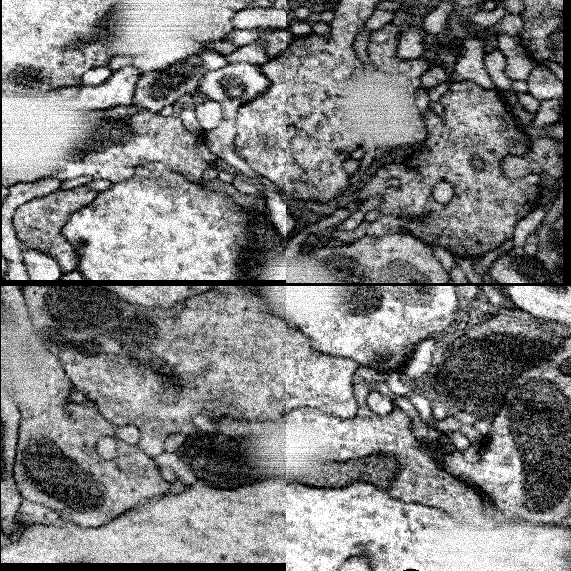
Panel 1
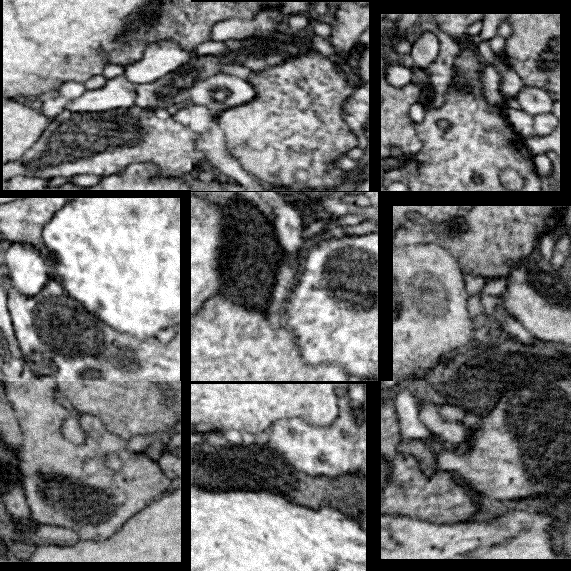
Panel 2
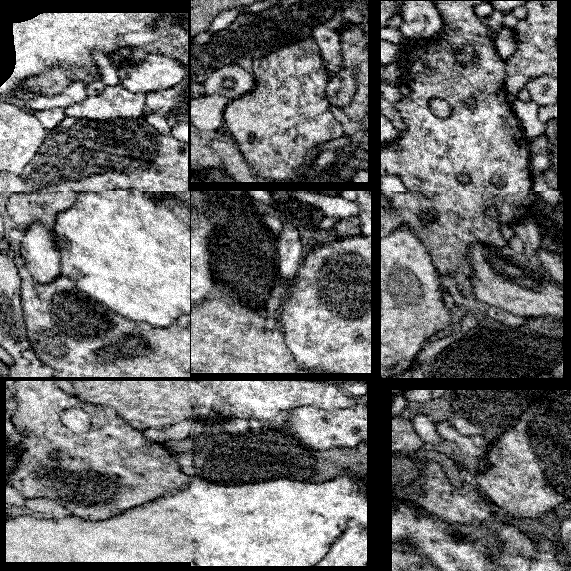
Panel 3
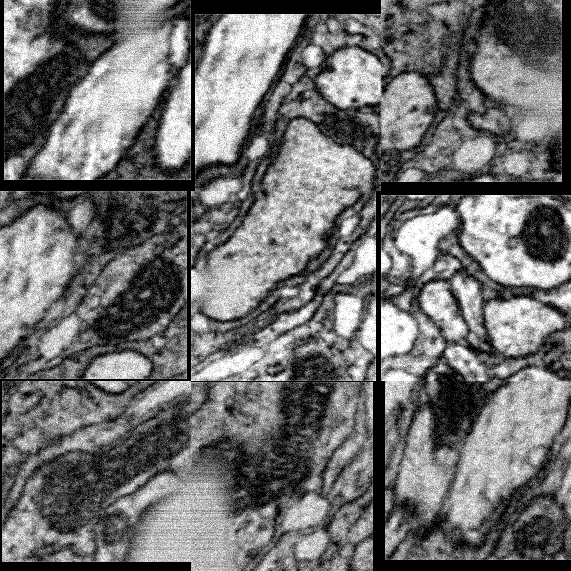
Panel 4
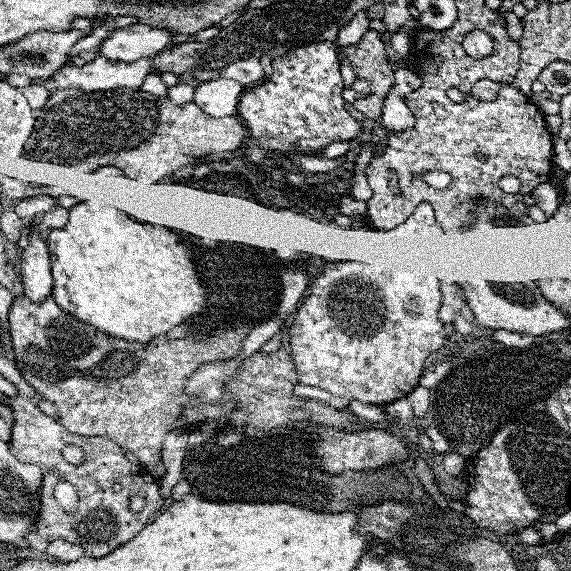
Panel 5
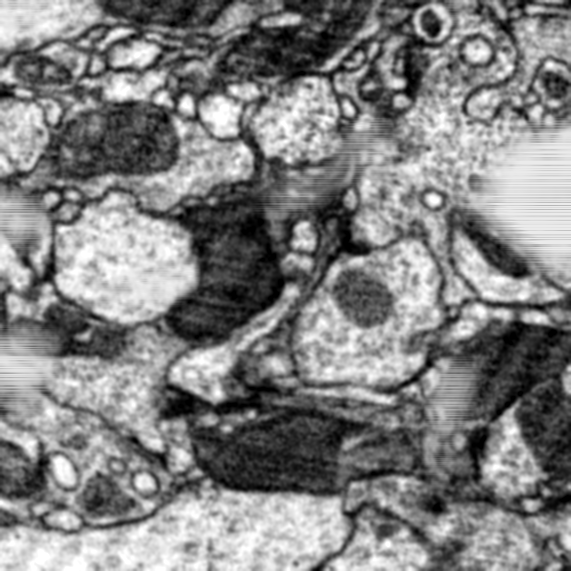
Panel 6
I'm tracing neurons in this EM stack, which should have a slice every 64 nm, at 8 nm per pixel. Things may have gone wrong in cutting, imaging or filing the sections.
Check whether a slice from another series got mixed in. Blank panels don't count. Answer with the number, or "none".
4

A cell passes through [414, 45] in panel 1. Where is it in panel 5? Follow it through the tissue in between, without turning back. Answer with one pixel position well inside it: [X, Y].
[403, 43]

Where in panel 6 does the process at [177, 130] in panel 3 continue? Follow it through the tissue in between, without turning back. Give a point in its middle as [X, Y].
[186, 105]

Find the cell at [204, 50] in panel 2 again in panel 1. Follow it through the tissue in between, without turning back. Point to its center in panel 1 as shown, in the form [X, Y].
[241, 37]

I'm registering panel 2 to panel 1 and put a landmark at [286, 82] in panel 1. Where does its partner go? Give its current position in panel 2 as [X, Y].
[282, 89]

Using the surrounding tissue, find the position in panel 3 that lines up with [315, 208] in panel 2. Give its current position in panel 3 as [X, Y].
[310, 208]

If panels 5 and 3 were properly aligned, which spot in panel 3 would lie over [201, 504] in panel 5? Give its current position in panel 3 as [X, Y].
[213, 485]

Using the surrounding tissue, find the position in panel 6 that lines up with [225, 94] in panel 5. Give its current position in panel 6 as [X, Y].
[227, 114]

